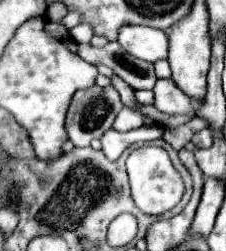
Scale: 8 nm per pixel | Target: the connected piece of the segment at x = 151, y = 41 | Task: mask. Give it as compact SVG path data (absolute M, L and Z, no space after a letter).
M125 26L119 28L117 42L131 56L137 56L147 62L157 62L161 58L167 58L169 42L163 30L145 28L145 26Z

